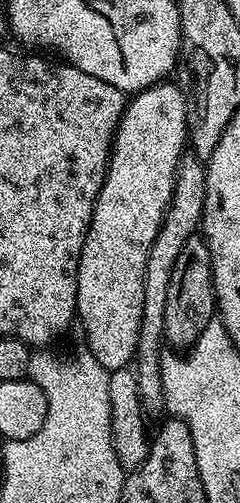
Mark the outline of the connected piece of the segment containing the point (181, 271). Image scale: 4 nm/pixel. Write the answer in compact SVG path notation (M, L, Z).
M203 237L186 240L178 260L174 263L174 276L170 276L170 289L166 295L166 328L164 341L169 347L191 348L202 336L206 324L217 317L216 293L212 283L212 257Z

